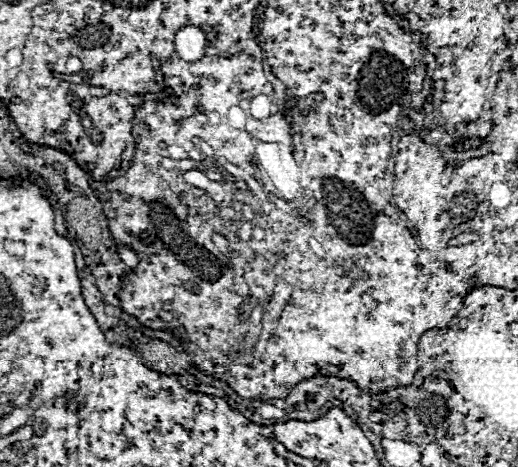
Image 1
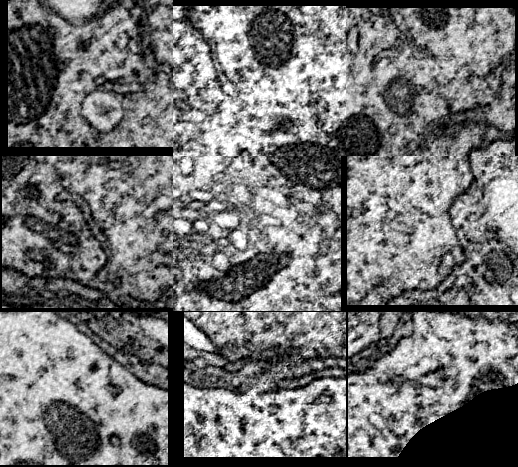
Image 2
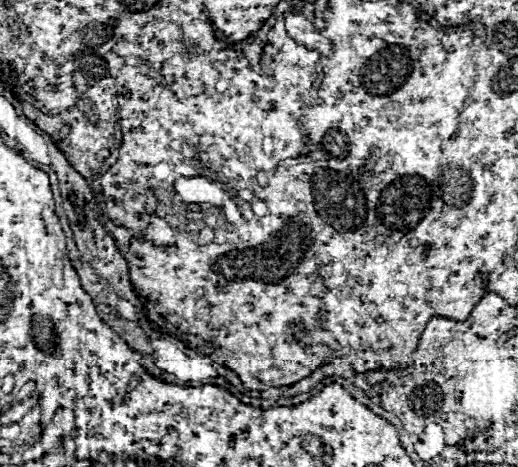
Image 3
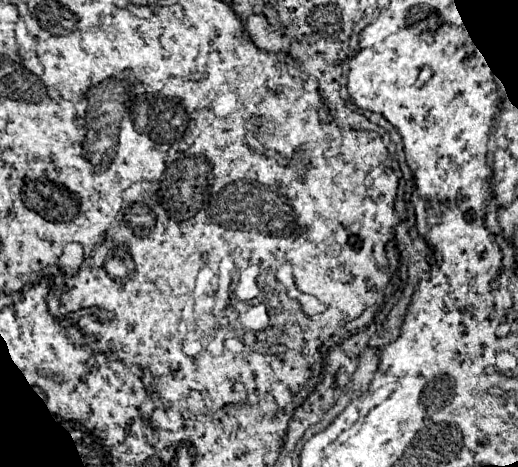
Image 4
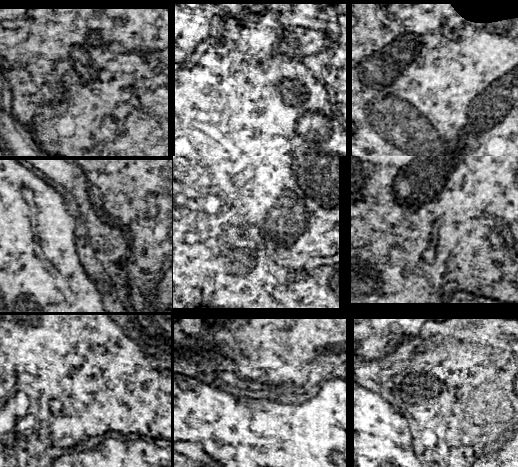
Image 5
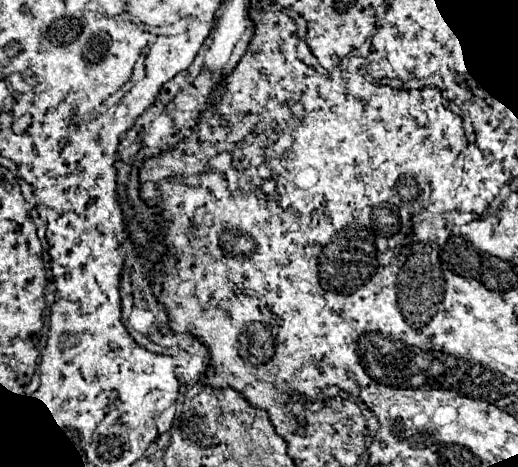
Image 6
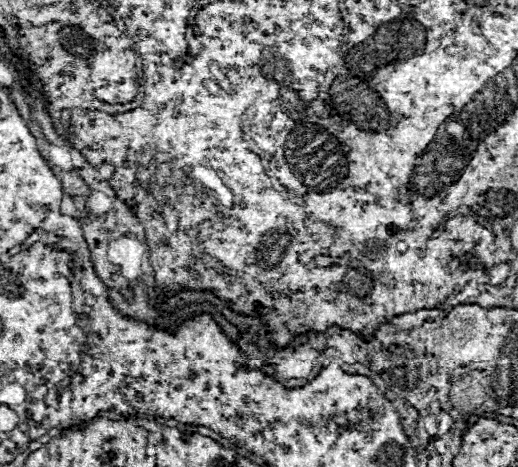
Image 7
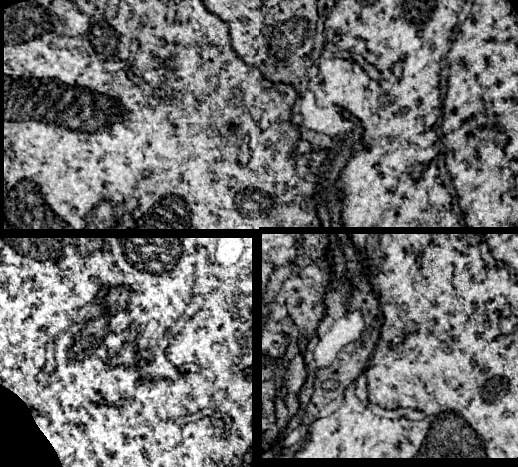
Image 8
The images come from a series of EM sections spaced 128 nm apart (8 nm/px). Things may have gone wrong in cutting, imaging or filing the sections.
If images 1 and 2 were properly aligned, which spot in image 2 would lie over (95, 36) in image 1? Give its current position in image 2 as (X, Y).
(13, 162)

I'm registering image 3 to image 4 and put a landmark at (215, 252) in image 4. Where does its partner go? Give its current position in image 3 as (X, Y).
(262, 186)

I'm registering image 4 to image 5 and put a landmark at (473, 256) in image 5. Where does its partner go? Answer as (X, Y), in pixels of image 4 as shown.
(192, 33)

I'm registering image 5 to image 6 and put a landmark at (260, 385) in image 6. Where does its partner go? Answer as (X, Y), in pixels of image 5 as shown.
(400, 291)

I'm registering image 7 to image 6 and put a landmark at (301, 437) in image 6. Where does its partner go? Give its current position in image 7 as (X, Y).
(460, 287)

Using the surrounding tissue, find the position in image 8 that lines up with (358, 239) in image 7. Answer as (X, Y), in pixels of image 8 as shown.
(214, 142)

